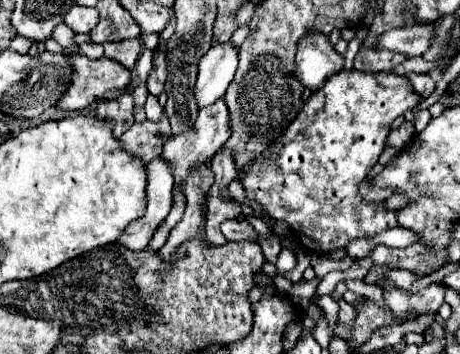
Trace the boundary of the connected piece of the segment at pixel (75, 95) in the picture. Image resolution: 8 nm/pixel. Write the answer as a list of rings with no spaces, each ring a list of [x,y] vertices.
[[[72,55],[70,67],[72,79],[56,103],[62,111],[82,111],[96,99],[102,99],[102,95],[110,95],[110,91],[124,91],[130,83],[130,71],[108,57],[88,59]]]

